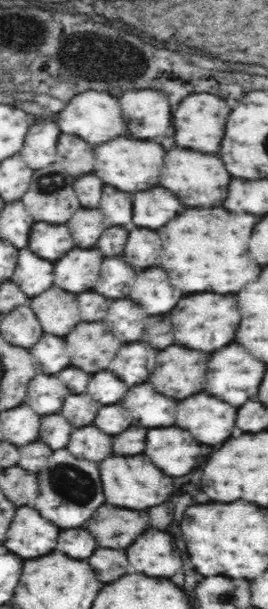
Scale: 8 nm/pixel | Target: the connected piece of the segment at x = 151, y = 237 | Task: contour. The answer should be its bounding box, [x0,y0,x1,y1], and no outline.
[124,227,162,267]

